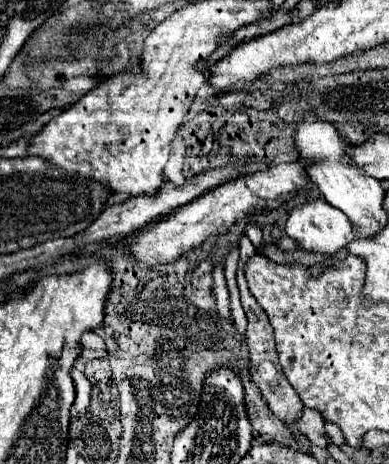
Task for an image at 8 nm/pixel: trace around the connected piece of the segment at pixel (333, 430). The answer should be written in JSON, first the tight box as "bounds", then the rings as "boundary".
{"bounds":[325,420,343,446],"boundary":[[[327,420],[327,422],[325,422],[325,434],[327,434],[327,438],[329,438],[333,444],[337,444],[337,446],[343,444],[343,434],[341,434],[341,428],[339,428],[337,424],[331,424],[331,422]]]}

